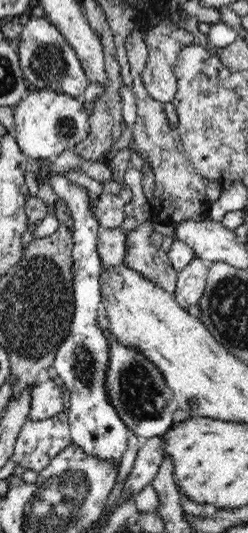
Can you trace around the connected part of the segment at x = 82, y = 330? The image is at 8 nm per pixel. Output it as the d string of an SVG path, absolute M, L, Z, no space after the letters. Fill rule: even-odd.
M53 175L48 183L57 193L58 198L70 208L74 220L72 232L74 315L69 336L57 350L53 366L71 393L68 424L73 444L83 450L85 455L95 457L99 461L107 461L118 470L132 434L113 409L106 394L109 343L97 323L101 313L101 279L104 271L97 252L98 232L101 226L89 207L87 189L67 181L63 175Z

